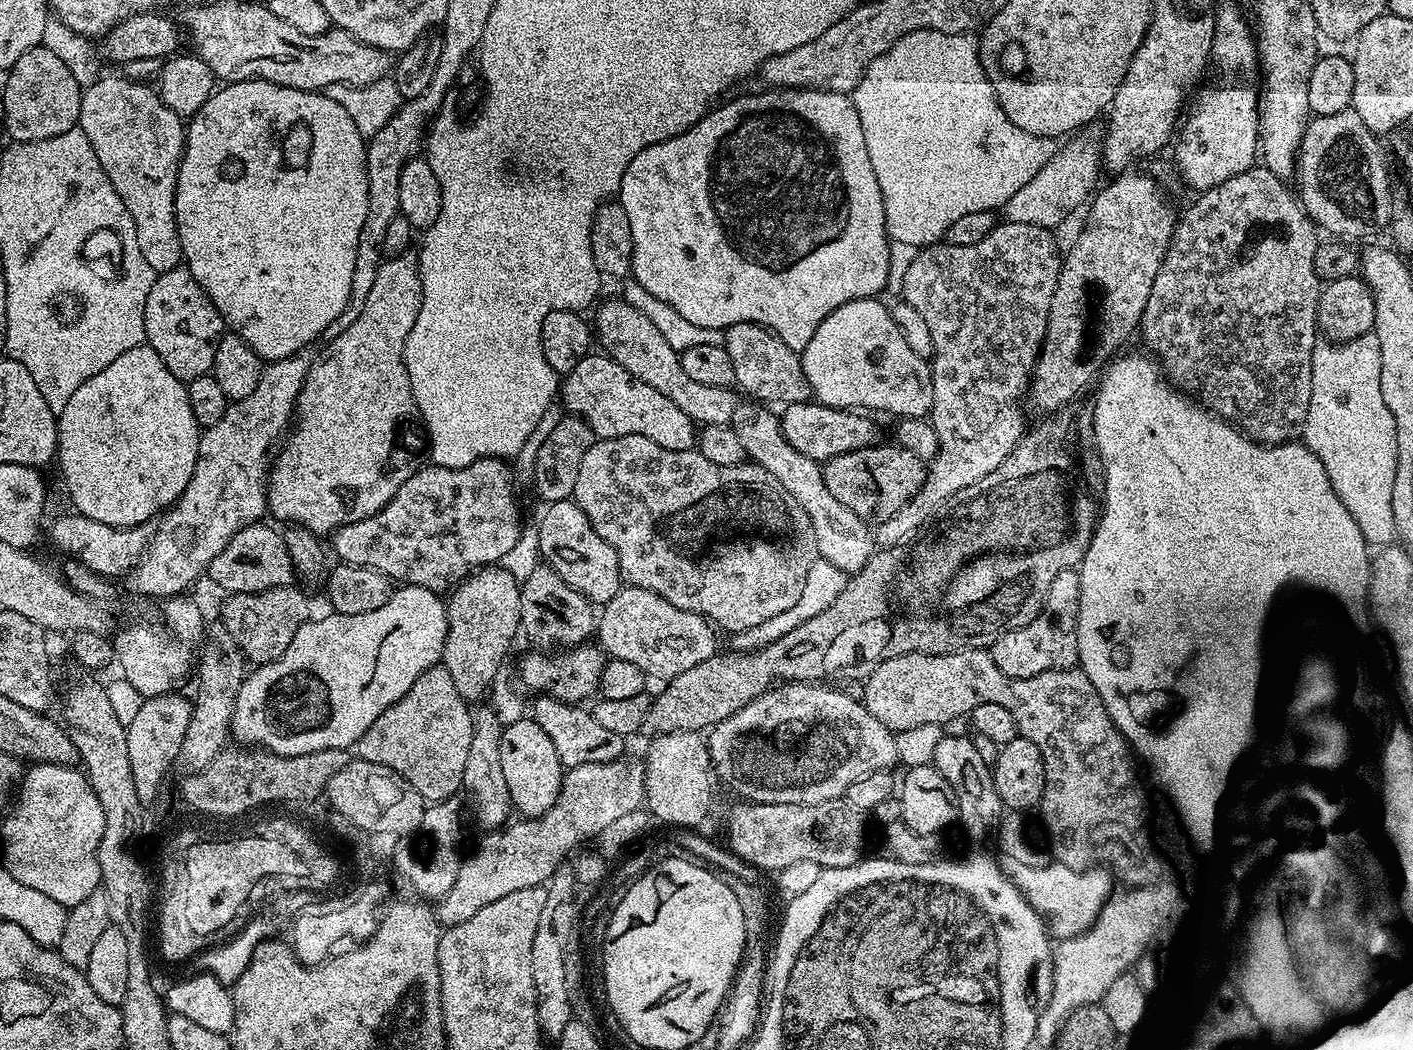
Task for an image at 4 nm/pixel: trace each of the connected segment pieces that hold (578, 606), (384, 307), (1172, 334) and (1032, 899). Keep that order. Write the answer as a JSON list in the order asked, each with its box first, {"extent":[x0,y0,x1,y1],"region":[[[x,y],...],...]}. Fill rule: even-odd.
[{"extent":[520,566,598,650],"region":[[[539,566],[530,571],[530,576],[525,578],[520,585],[520,632],[528,635],[528,640],[533,649],[548,650],[551,644],[560,650],[575,648],[576,645],[585,643],[593,635],[598,616],[594,611],[591,600],[587,600],[574,586],[566,583],[552,568]]]},{"extent":[266,254,426,534],"region":[[[401,254],[385,259],[374,274],[374,286],[370,286],[370,294],[366,294],[366,306],[362,306],[362,314],[358,314],[358,318],[354,318],[354,322],[350,322],[350,326],[346,326],[346,330],[342,330],[342,334],[331,337],[327,341],[329,344],[325,346],[324,353],[313,359],[312,368],[296,399],[294,427],[287,433],[286,439],[283,441],[284,449],[282,449],[282,444],[279,451],[275,453],[266,481],[268,512],[276,515],[280,520],[285,520],[283,522],[285,525],[299,526],[315,534],[337,532],[350,522],[370,518],[370,514],[382,510],[382,506],[386,506],[386,502],[390,502],[390,498],[394,498],[394,494],[398,494],[398,486],[402,486],[402,482],[406,482],[406,478],[410,478],[422,467],[423,460],[420,459],[423,456],[425,459],[426,456],[426,429],[421,421],[418,406],[414,402],[414,394],[404,361],[404,339],[410,334],[410,326],[414,326],[414,318],[418,318],[421,302],[422,286],[420,285],[417,257],[412,254]]]},{"extent":[1138,166,1322,444],"region":[[[1253,166],[1242,174],[1234,174],[1234,178],[1226,178],[1222,186],[1214,186],[1208,192],[1199,193],[1195,197],[1197,200],[1176,221],[1176,231],[1172,234],[1172,241],[1168,243],[1168,252],[1158,270],[1158,278],[1154,278],[1154,286],[1150,286],[1150,298],[1146,302],[1146,310],[1138,329],[1139,335],[1144,335],[1145,346],[1149,348],[1145,349],[1155,357],[1171,383],[1203,404],[1209,412],[1227,420],[1229,424],[1235,424],[1244,435],[1259,440],[1261,444],[1286,444],[1301,435],[1306,414],[1310,410],[1312,351],[1318,343],[1316,315],[1322,291],[1322,281],[1314,266],[1318,228],[1304,211],[1293,189],[1291,192],[1288,187],[1269,168]]]},{"extent":[1010,862,1110,938],"region":[[[1052,862],[1038,864],[1012,864],[1010,879],[1037,917],[1046,925],[1047,931],[1056,938],[1076,936],[1095,920],[1100,907],[1110,894],[1109,875],[1099,867],[1069,868]]]}]

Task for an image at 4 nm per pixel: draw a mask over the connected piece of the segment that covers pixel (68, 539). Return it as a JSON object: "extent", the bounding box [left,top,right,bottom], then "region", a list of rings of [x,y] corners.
{"extent":[52,514,150,577],"region":[[[79,514],[71,515],[60,516],[53,522],[52,544],[58,551],[65,552],[65,557],[86,565],[91,572],[96,572],[99,576],[127,577],[129,570],[137,564],[148,548],[150,532],[147,527],[115,528],[102,522],[94,522]]]}

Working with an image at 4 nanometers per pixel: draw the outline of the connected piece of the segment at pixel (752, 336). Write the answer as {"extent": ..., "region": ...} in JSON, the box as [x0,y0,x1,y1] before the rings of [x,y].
{"extent":[724,323,810,405],"region":[[[735,323],[725,329],[724,348],[733,363],[735,385],[756,400],[782,402],[783,405],[805,403],[810,397],[809,383],[802,370],[799,353],[790,350],[767,328],[754,323]]]}

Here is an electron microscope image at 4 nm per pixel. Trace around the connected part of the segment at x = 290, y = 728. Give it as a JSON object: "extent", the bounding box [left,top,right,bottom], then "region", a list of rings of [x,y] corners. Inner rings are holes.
{"extent":[231,584,448,756],"region":[[[406,584],[393,591],[386,606],[378,606],[378,610],[370,610],[370,614],[327,614],[328,616],[322,617],[321,620],[308,619],[298,630],[298,634],[294,634],[294,638],[290,638],[290,646],[286,646],[286,650],[282,650],[282,654],[277,660],[253,667],[245,675],[242,686],[238,690],[238,702],[234,702],[231,735],[235,739],[237,736],[240,739],[237,741],[241,745],[262,748],[265,752],[273,752],[279,756],[314,754],[314,750],[351,749],[360,741],[362,734],[366,734],[366,730],[370,730],[374,718],[378,718],[378,714],[382,714],[382,710],[386,710],[394,702],[398,702],[398,698],[402,698],[402,694],[406,694],[406,690],[410,690],[410,686],[414,686],[414,682],[418,682],[418,678],[422,678],[422,674],[426,674],[426,670],[435,668],[441,663],[448,629],[448,609],[445,601],[440,599],[441,597],[437,593],[426,590],[422,586]]]}

